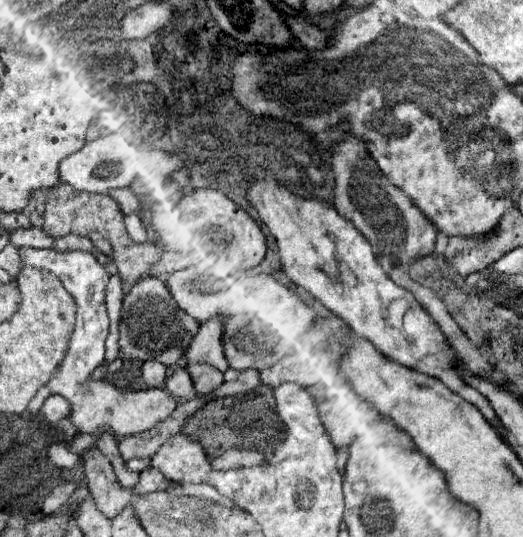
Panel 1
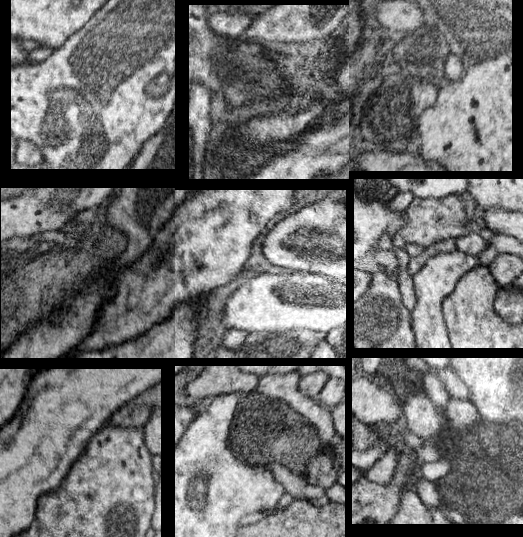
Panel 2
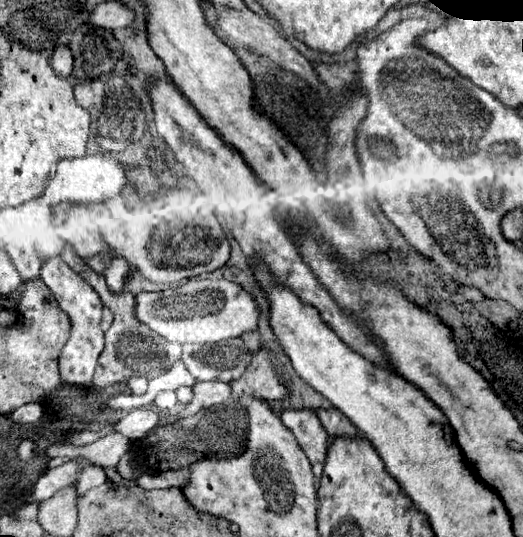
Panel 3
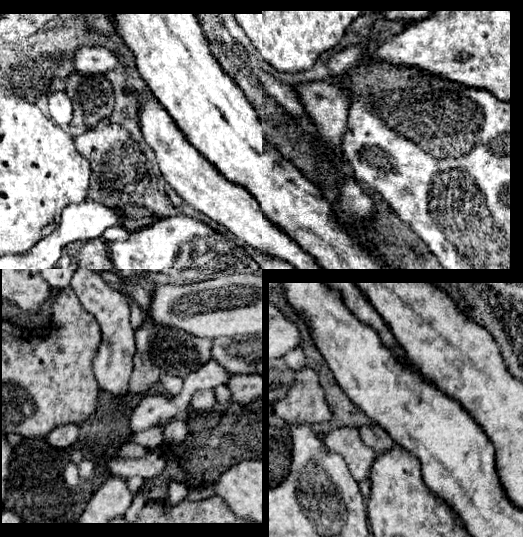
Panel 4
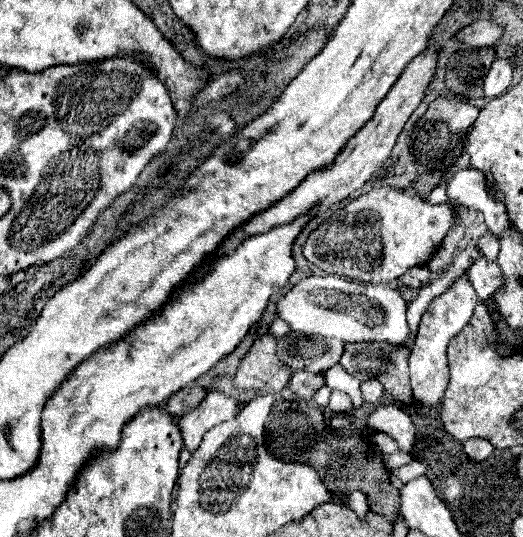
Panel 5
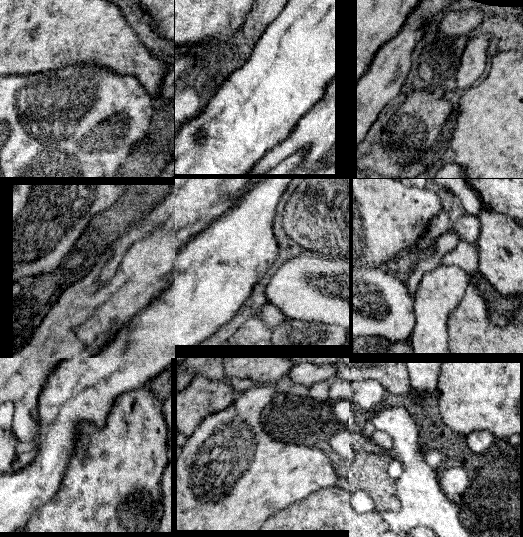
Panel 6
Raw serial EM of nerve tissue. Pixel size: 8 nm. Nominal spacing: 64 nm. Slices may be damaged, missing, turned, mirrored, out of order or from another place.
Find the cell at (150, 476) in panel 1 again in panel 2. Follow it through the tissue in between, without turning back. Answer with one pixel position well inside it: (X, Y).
(337, 494)

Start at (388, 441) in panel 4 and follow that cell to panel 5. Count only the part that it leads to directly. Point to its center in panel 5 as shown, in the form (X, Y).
(182, 402)

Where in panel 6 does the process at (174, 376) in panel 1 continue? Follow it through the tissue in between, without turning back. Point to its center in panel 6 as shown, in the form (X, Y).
(342, 391)

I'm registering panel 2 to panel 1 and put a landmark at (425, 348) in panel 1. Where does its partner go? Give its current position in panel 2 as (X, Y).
(101, 323)

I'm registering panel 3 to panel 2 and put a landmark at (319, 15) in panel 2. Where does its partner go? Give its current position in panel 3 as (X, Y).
(234, 23)

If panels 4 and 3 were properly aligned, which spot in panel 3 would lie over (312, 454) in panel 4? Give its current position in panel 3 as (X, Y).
(263, 428)

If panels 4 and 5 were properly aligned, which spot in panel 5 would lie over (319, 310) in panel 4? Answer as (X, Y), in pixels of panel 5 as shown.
(249, 281)

